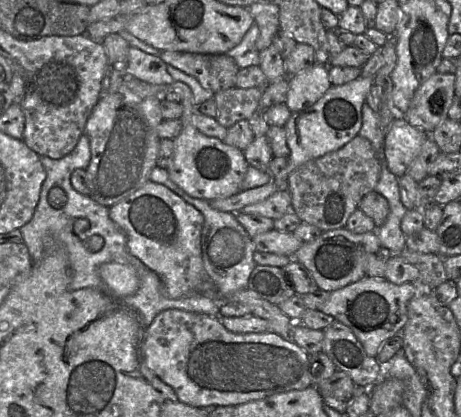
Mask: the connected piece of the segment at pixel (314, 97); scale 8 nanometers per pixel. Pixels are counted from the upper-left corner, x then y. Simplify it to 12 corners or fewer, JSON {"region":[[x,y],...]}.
{"region":[[328,65],[289,77],[286,106],[299,112],[332,86]]}

